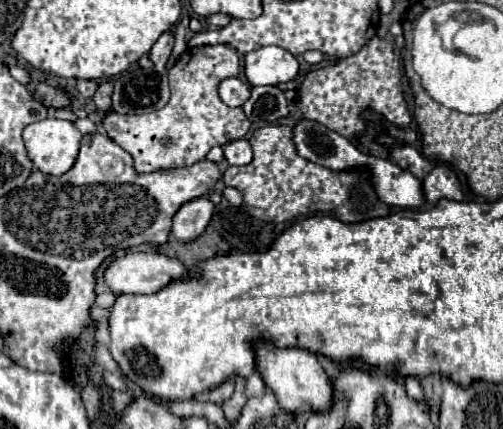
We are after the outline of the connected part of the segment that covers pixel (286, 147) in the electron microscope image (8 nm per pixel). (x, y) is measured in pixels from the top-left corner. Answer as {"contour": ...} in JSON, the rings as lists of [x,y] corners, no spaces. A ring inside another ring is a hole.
{"contour":[[[261,127],[253,133],[249,143],[253,147],[253,161],[243,167],[229,167],[223,173],[223,183],[243,193],[245,207],[255,219],[285,223],[309,213],[331,213],[343,223],[361,223],[391,213],[391,207],[377,197],[369,169],[355,167],[349,171],[331,171],[303,159],[293,141],[293,127]]]}

